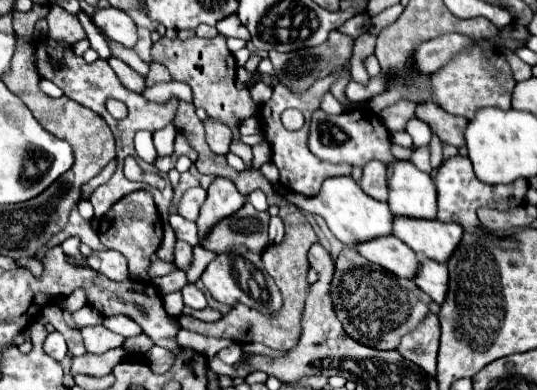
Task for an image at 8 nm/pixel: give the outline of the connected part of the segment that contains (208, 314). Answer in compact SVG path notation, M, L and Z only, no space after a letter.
M184 307L184 311L182 311L184 315L192 315L192 317L196 317L196 319L200 319L200 321L218 321L220 317L222 317L222 313L220 311L216 311L216 309L210 309L210 307L206 307L206 309L200 309L200 311L196 311L196 309L190 309L190 307Z

